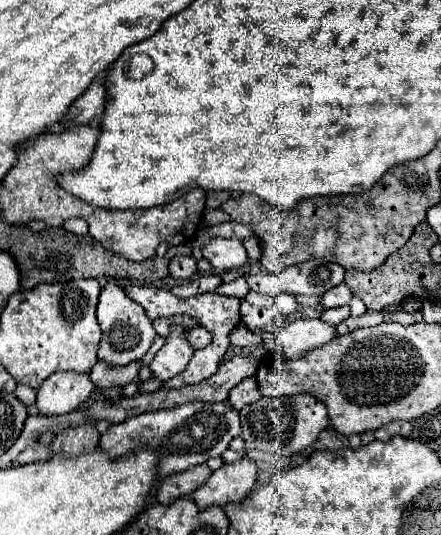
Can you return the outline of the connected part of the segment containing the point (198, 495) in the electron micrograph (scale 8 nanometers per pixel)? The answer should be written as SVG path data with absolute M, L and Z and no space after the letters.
M241 458L215 470L209 476L209 482L205 482L193 492L193 500L201 510L209 506L223 506L227 502L239 502L253 490L255 482L257 464L249 458Z

